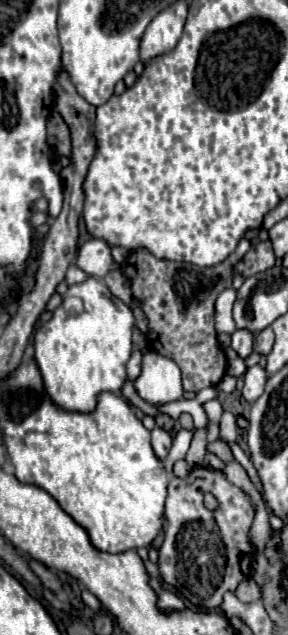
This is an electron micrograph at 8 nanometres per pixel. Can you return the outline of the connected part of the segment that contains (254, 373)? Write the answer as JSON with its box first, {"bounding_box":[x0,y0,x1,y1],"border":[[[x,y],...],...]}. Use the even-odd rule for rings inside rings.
{"bounding_box":[242,366,268,402],"border":[[[260,366],[248,368],[248,372],[244,376],[244,388],[242,388],[242,396],[246,398],[246,402],[256,402],[262,396],[266,378],[268,378],[268,374]]]}

